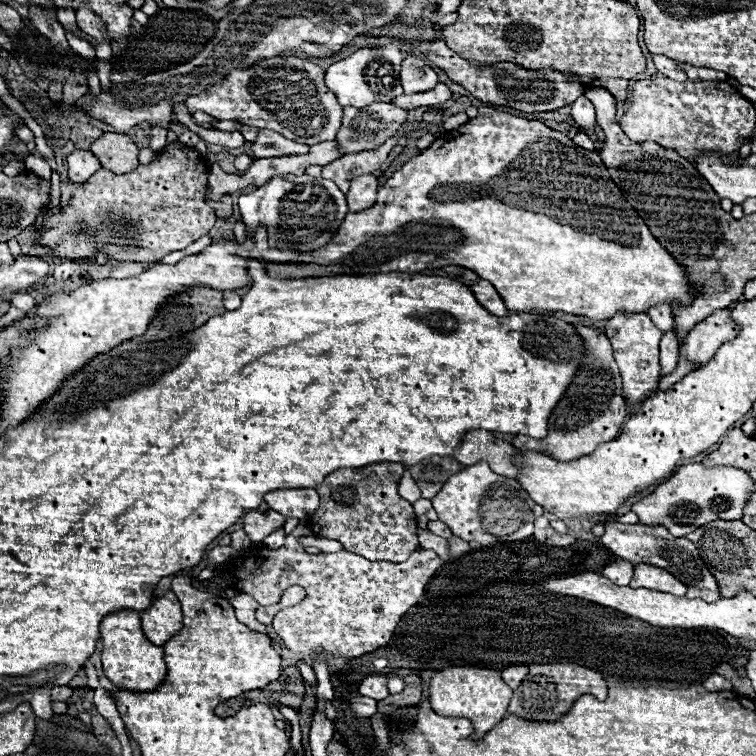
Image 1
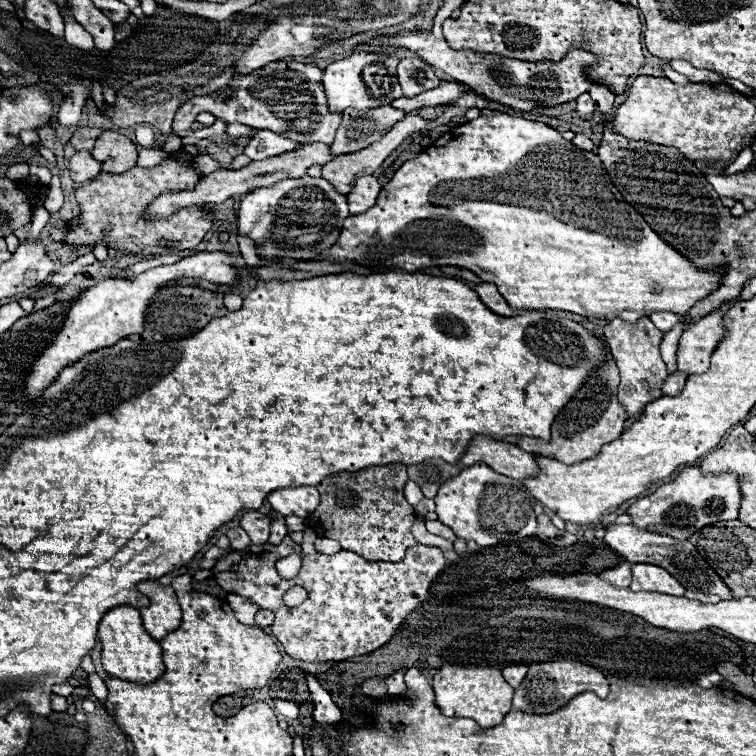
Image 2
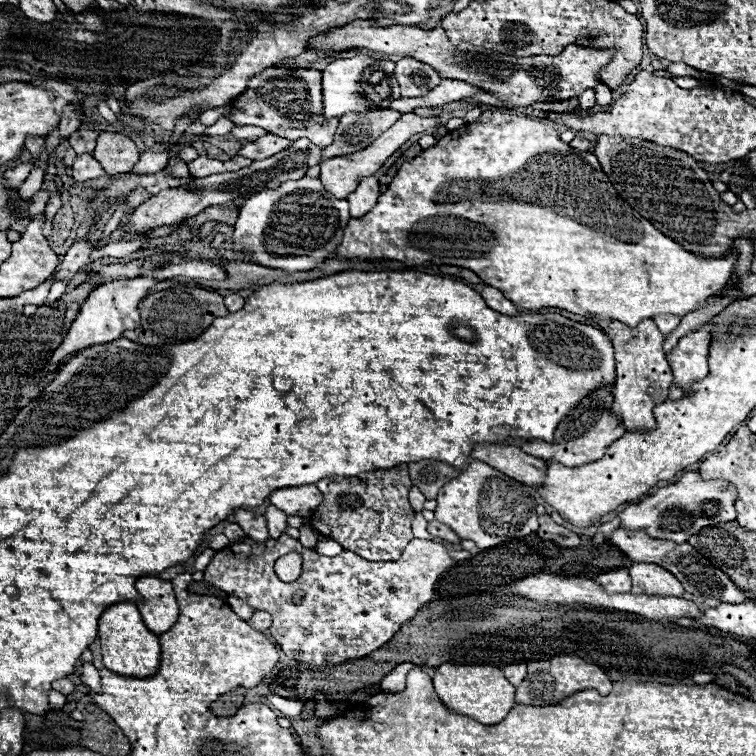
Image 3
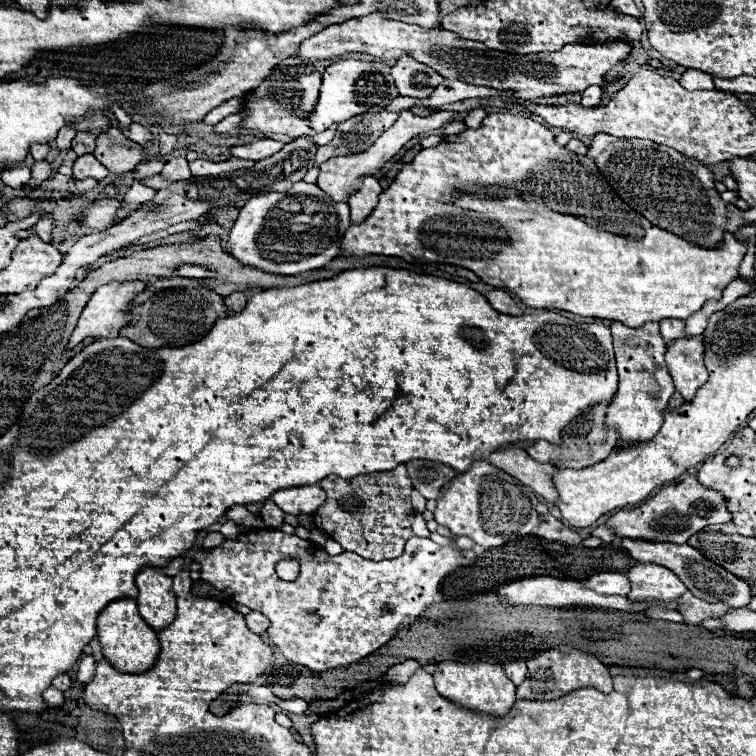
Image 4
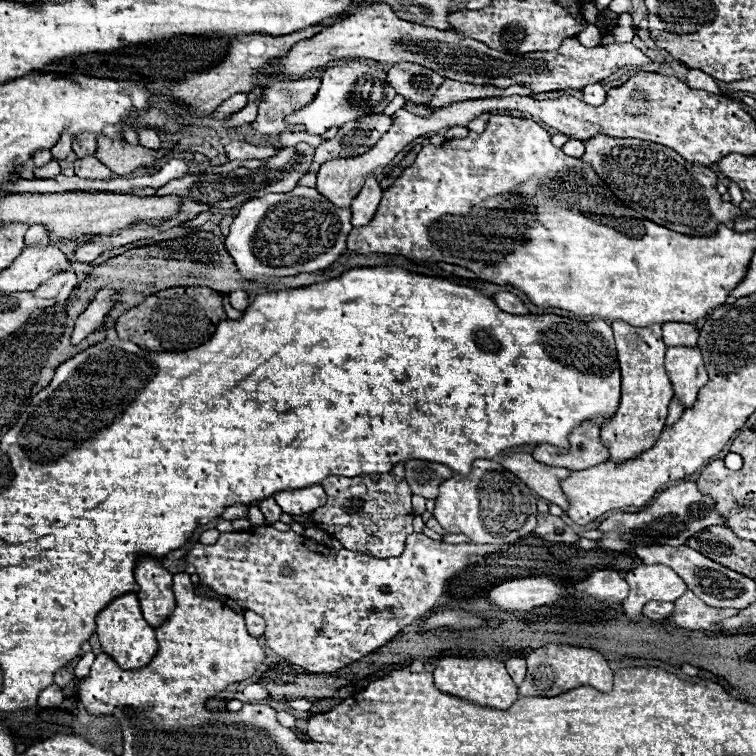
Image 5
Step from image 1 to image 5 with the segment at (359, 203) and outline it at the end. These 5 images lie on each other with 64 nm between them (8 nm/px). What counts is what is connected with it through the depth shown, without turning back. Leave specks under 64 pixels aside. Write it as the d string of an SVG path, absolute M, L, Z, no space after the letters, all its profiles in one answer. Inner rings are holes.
M368 178L360 194L352 200L352 224L354 226L364 226L372 220L374 212L378 210L382 198L382 188L376 178Z

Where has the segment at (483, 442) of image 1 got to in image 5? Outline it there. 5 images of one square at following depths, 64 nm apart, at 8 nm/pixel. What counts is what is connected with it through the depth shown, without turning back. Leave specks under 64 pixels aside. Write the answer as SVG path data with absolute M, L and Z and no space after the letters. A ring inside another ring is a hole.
M506 454L500 456L498 462L550 504L558 504L560 508L568 506L566 496L560 488L560 480L562 476L568 476L570 470L540 464L530 454Z

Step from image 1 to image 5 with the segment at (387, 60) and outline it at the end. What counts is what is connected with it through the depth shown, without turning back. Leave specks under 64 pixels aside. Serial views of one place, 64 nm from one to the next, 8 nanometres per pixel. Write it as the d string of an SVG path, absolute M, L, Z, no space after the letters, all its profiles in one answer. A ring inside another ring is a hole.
M348 62L342 66L326 68L322 74L322 86L310 106L286 118L286 124L302 124L308 134L324 134L332 126L342 126L354 118L362 118L366 114L384 112L384 108L396 96L394 88L386 82L386 68L380 64L366 62Z

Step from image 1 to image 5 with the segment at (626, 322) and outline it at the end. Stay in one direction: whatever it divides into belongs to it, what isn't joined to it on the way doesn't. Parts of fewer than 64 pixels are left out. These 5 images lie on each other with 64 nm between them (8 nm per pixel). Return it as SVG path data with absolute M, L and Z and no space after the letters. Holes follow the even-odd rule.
M612 322L618 364L622 374L622 394L618 410L602 424L602 442L610 448L612 462L624 462L648 450L664 428L668 404L674 396L672 384L664 370L666 344L662 342L662 328L658 324L646 328L632 328L626 322Z

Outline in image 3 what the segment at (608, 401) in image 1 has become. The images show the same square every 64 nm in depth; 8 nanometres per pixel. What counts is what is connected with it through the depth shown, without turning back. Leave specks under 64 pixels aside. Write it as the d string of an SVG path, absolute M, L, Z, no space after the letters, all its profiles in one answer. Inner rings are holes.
M614 384L596 388L558 424L554 432L556 440L552 444L542 440L532 440L532 442L524 442L522 450L526 454L538 456L540 460L560 462L566 466L580 466L580 464L602 458L606 452L606 446L610 446L614 440L618 440L626 432L620 418L612 412L612 404L614 404Z

